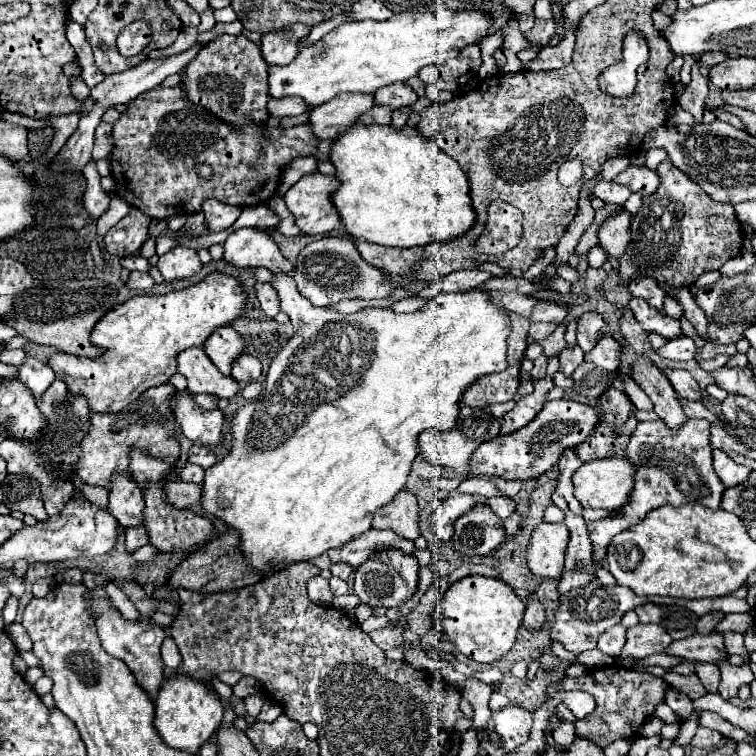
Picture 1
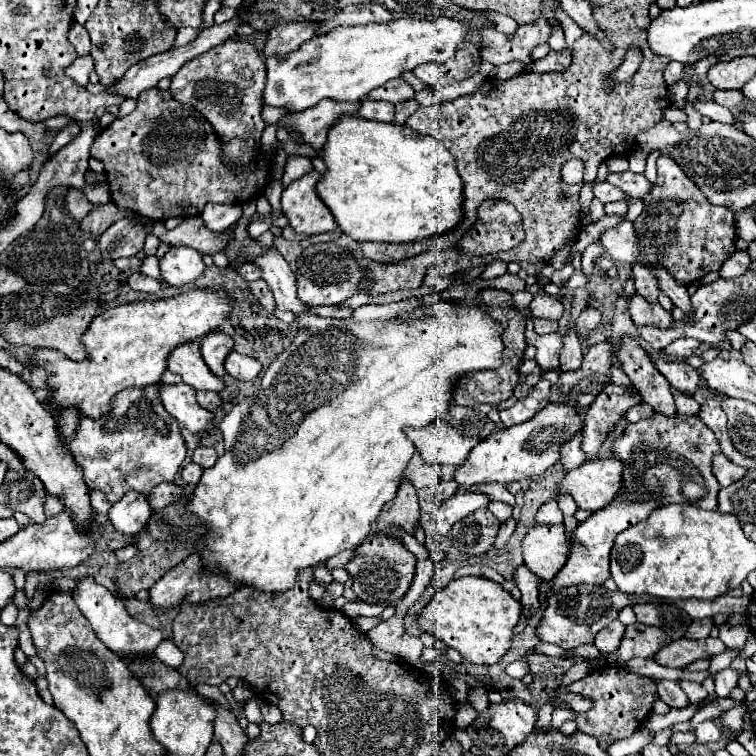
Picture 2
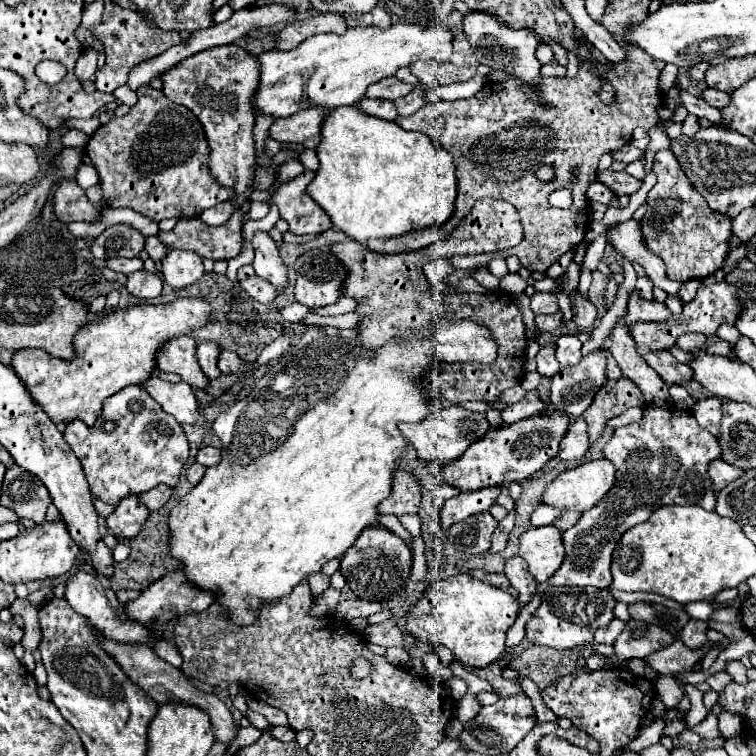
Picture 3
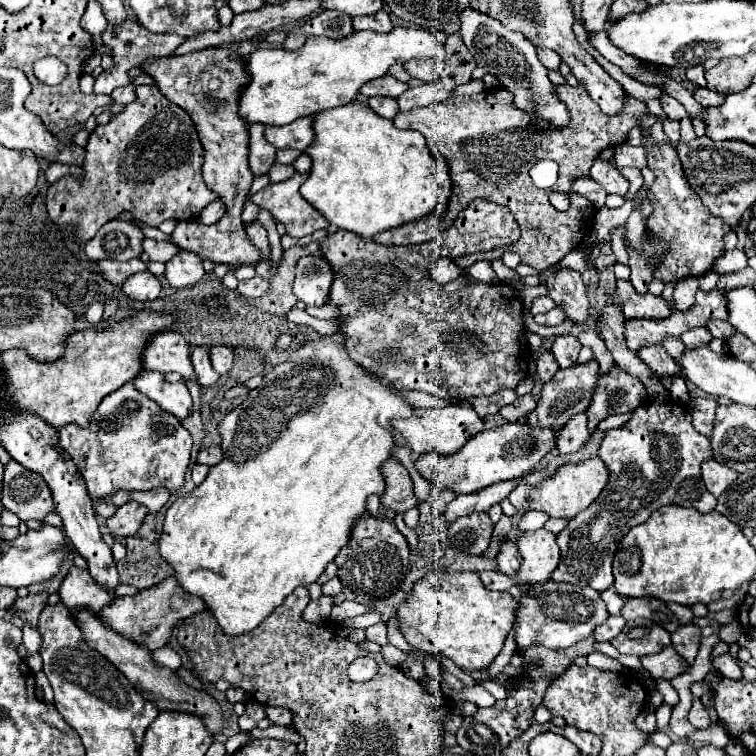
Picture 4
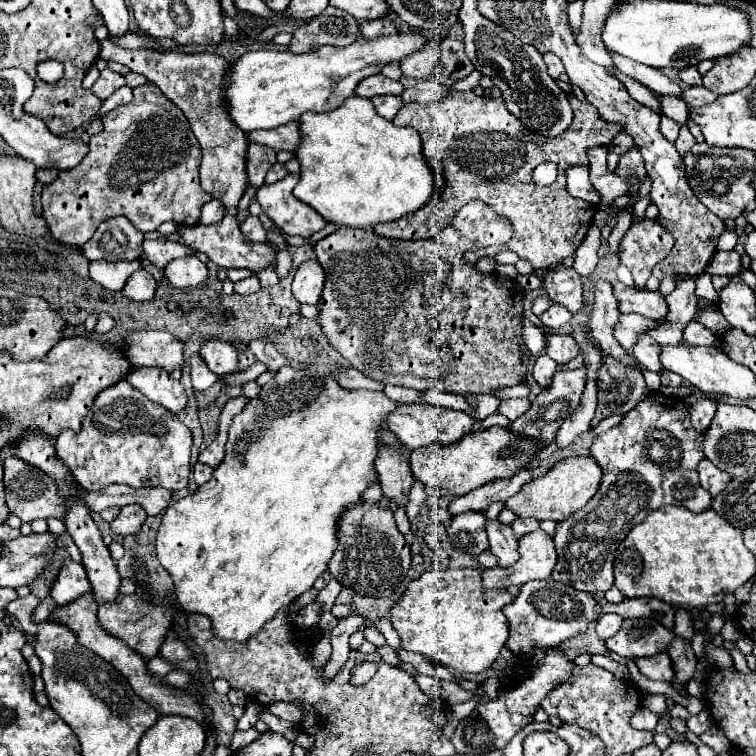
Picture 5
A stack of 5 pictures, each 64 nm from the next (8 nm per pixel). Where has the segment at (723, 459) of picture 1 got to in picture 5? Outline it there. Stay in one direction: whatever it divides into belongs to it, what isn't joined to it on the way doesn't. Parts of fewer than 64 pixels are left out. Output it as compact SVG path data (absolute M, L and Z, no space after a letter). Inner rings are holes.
M706 458L700 460L700 464L696 466L696 470L698 470L698 476L700 476L702 488L706 488L712 496L720 494L720 492L726 488L726 484L732 480L730 474L718 470L718 468L716 468L710 460L706 460Z

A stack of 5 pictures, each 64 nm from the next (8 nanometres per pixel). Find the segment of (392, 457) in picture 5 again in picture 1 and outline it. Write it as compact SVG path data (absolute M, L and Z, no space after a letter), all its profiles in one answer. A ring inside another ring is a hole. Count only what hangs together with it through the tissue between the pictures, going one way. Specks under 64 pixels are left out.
M410 490L398 492L392 502L374 514L372 528L390 528L408 540L416 540L420 536L416 496Z

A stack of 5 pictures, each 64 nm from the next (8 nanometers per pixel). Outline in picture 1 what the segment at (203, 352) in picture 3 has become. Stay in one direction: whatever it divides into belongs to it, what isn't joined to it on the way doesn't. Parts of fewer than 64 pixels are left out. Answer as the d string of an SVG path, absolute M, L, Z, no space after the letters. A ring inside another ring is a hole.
M224 326L212 332L212 336L208 336L208 340L204 342L204 352L224 376L230 376L230 366L234 358L244 354L244 346L244 338L234 328Z

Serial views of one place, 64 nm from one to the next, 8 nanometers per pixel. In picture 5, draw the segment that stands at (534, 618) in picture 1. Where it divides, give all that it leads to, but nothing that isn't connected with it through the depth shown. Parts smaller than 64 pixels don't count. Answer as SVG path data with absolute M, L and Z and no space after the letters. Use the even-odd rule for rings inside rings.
M486 518L486 532L490 540L490 550L498 558L498 564L512 566L518 560L518 536L512 532L512 528L500 524L498 520Z

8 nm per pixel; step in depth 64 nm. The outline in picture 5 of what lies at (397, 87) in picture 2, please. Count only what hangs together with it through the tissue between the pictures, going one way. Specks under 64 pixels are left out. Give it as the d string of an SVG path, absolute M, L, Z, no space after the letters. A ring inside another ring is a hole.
M374 74L368 76L368 80L364 78L358 86L356 86L356 94L362 98L374 98L378 94L402 94L402 84L396 80L390 80L382 74Z

